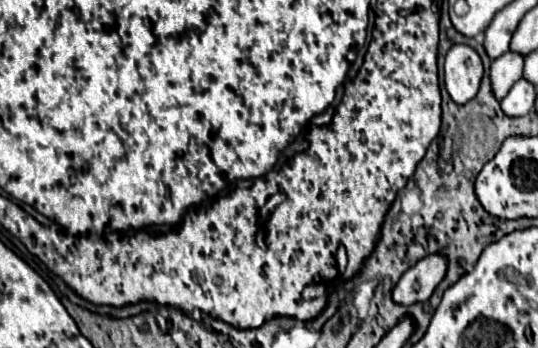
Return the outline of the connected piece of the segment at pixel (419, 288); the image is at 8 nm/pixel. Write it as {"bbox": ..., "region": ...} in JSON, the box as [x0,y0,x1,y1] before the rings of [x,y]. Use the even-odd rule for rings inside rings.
{"bbox":[392,253,448,305],"region":[[[432,253],[410,267],[392,291],[392,299],[402,305],[426,301],[434,293],[436,285],[444,279],[448,259],[442,253]]]}

